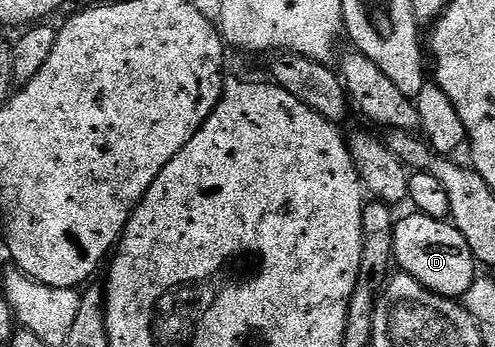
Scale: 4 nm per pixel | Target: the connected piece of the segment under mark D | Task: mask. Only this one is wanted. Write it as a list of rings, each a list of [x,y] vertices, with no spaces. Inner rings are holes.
[[[409,212],[406,218],[398,217],[394,221],[393,256],[396,265],[404,273],[411,275],[416,282],[423,284],[423,288],[427,288],[432,294],[438,294],[444,298],[454,300],[464,299],[464,294],[466,293],[468,295],[472,291],[473,283],[479,277],[479,263],[474,258],[467,240],[463,240],[463,232],[459,232],[459,228],[454,226],[452,221],[432,218],[426,214]]]

